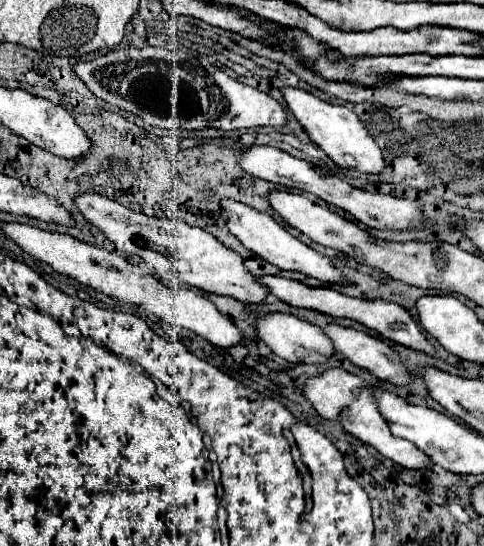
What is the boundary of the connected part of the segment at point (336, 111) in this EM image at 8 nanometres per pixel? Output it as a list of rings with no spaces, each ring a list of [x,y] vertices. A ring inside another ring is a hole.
[[[282,87],[282,97],[286,101],[288,111],[296,117],[308,137],[338,165],[346,169],[356,169],[360,173],[380,173],[384,169],[384,159],[372,135],[366,131],[366,125],[358,119],[358,115],[340,105],[332,105],[328,101],[318,99],[316,95],[298,89],[298,87]]]

